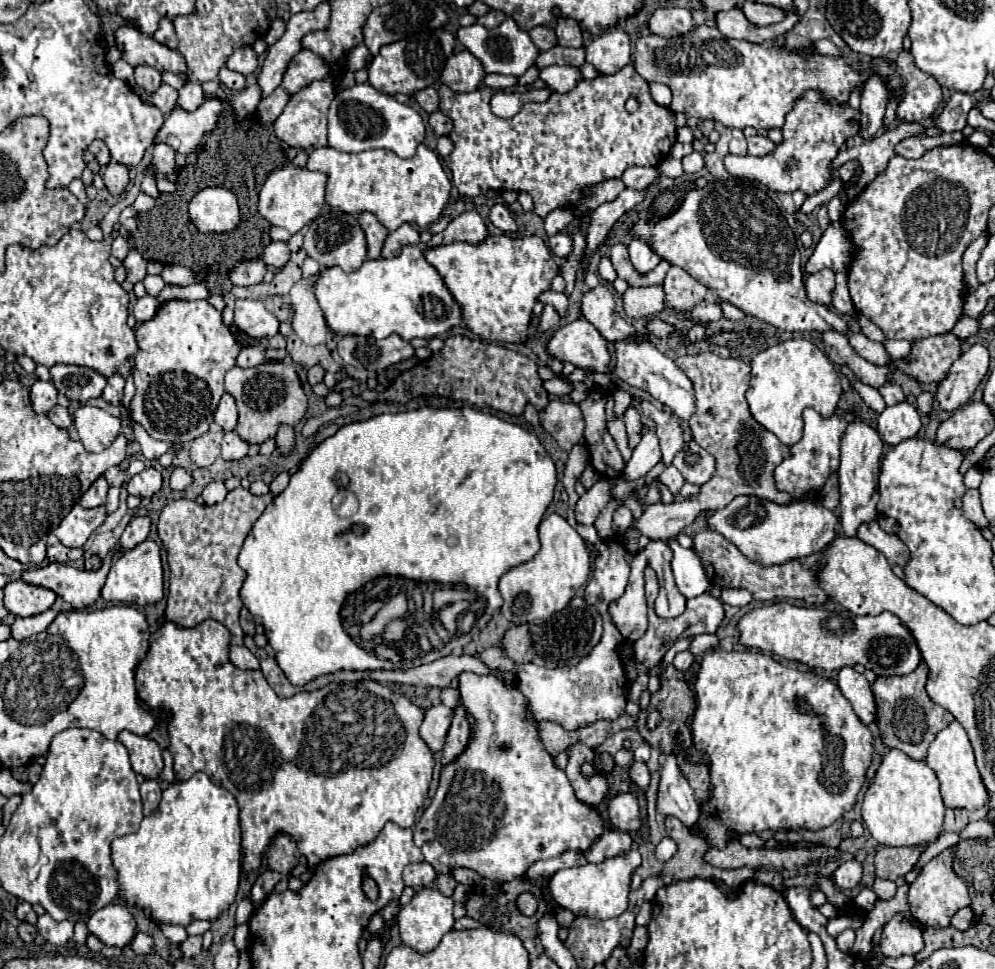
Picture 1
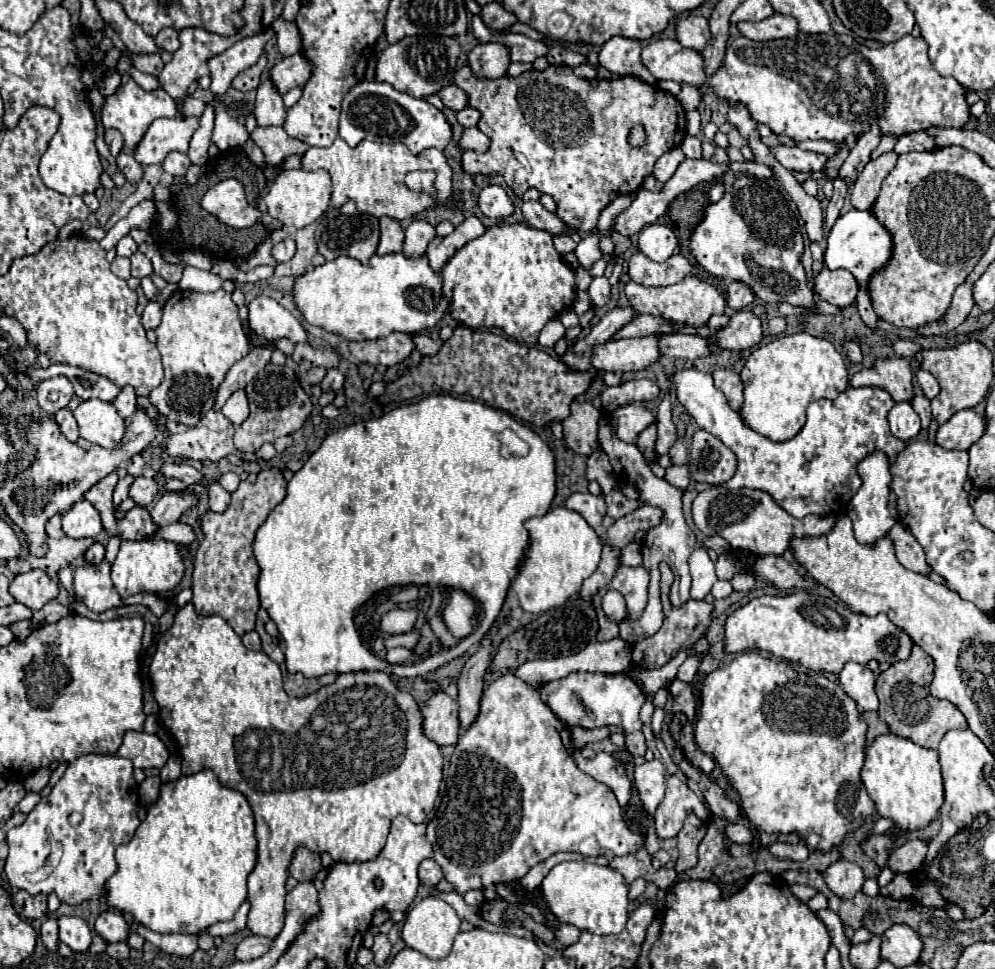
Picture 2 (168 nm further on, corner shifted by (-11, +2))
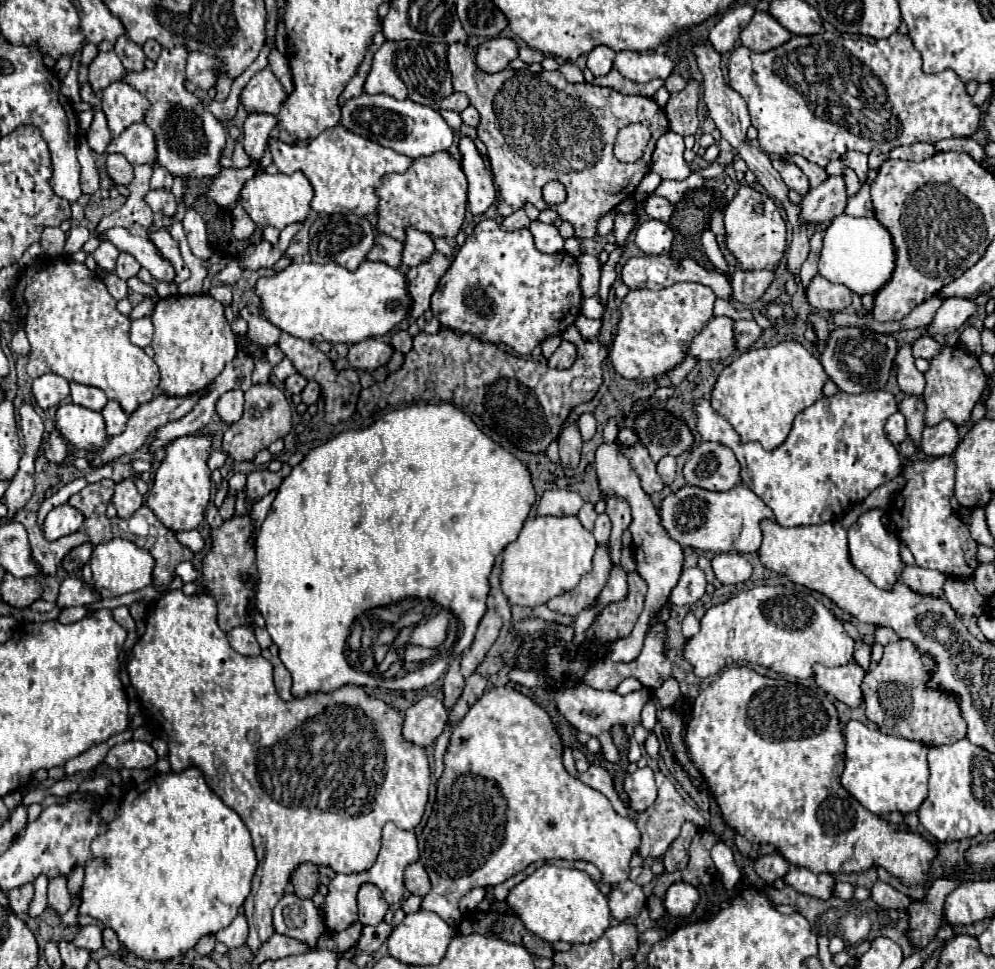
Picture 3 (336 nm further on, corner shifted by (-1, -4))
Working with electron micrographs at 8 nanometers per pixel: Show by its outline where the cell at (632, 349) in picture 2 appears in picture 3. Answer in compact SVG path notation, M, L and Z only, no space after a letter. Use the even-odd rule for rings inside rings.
M689 281L659 291L651 291L651 289L629 291L629 295L621 303L621 321L617 325L611 343L613 369L625 379L653 379L675 369L687 357L687 347L693 341L693 337L699 335L699 331L713 317L713 301L715 301L715 293L709 287L699 283L689 283Z

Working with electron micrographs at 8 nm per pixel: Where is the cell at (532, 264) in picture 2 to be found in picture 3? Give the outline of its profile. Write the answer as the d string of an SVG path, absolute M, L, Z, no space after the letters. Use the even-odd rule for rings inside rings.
M487 219L475 227L473 235L469 235L457 251L449 271L431 297L431 311L445 329L459 335L473 335L483 343L505 343L519 355L531 355L535 345L543 343L551 335L561 335L579 317L583 299L579 279L581 273L577 261L567 251L553 255L539 253L529 229L503 231L497 221Z

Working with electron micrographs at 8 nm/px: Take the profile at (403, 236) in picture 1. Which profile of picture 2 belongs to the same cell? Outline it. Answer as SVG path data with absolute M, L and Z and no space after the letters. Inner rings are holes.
M415 219L407 229L405 229L405 241L403 241L403 255L405 257L419 257L425 253L429 241L435 237L433 225L427 221Z

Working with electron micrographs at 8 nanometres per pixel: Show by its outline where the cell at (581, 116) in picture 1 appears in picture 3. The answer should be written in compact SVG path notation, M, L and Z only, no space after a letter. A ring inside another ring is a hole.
M455 43L447 49L447 61L453 75L453 89L467 93L471 105L479 111L481 123L477 127L479 139L485 139L487 159L493 171L493 179L499 187L499 215L511 215L525 207L525 203L535 205L537 209L545 209L547 203L541 197L541 189L547 181L557 179L567 189L567 201L555 205L553 209L559 213L563 221L569 221L575 227L575 237L589 239L597 235L599 219L615 209L621 201L629 199L641 179L649 171L651 153L655 149L655 141L667 131L669 121L659 105L651 97L641 95L623 95L609 87L599 87L591 83L567 83L559 71L541 71L539 75L531 75L531 71L513 71L503 69L499 73L485 73L475 63L475 49L467 43ZM629 123L643 123L651 129L651 141L645 149L645 155L635 163L621 163L613 155L613 139L617 131Z

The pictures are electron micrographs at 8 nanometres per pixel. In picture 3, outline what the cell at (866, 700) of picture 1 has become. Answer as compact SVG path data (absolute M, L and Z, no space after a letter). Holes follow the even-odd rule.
M855 659L839 667L815 665L815 673L813 673L813 679L825 693L833 695L837 701L849 707L857 707L863 701L863 695L859 689L863 677L865 677L865 671L859 667Z

